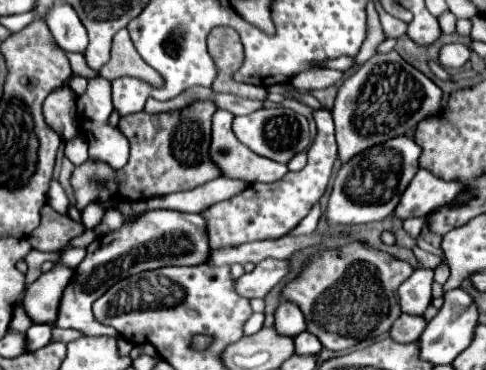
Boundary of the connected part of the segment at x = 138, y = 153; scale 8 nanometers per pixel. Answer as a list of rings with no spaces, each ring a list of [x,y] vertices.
[[[198,101],[192,103],[184,109],[178,111],[166,111],[166,113],[156,113],[150,115],[146,111],[134,113],[134,115],[126,115],[120,119],[118,129],[120,133],[130,141],[130,159],[126,163],[124,169],[104,169],[102,161],[84,161],[82,165],[78,165],[70,177],[70,185],[74,189],[74,197],[76,197],[76,209],[82,213],[82,209],[88,203],[98,201],[98,191],[100,187],[106,185],[106,189],[112,195],[112,201],[128,201],[128,203],[136,203],[136,201],[146,201],[152,197],[162,197],[162,195],[170,195],[170,193],[178,193],[178,191],[190,191],[198,185],[204,185],[216,177],[220,177],[220,169],[216,167],[216,163],[212,163],[208,151],[210,151],[210,123],[212,123],[212,115],[216,111],[216,105],[212,101]]]

